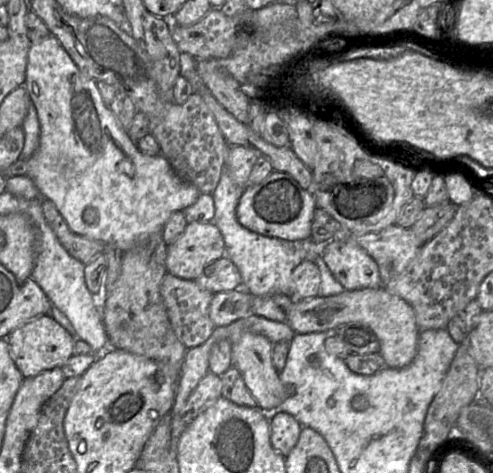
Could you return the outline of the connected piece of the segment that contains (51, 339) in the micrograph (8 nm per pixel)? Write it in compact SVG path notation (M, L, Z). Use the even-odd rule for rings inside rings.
M43 314L13 330L6 338L12 359L24 378L62 367L73 355L76 336L71 335L49 314Z

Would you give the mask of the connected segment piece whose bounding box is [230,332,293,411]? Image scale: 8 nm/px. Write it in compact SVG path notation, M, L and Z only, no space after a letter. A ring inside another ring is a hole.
M245 332L238 339L230 342L232 365L241 372L246 387L262 411L277 408L286 397L293 394L293 386L288 385L285 388L279 379L279 373L273 366L272 351L274 344L267 337L261 334Z

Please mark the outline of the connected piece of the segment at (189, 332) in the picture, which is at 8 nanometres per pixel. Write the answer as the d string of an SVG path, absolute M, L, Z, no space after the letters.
M167 273L160 286L160 294L172 328L187 349L204 343L215 326L209 316L213 293L200 287L194 280L185 280Z

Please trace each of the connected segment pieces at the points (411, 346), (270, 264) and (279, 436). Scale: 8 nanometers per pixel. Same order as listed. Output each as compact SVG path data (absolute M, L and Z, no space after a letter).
M383 285L344 290L327 297L317 295L310 299L294 300L286 319L287 325L297 334L334 330L350 322L362 323L372 329L380 344L378 353L388 368L403 368L414 359L420 333L414 310L409 303L386 290Z
M224 163L218 185L212 192L212 197L215 210L213 223L218 227L223 237L225 256L237 266L242 277L241 288L244 288L252 296L284 294L295 298L292 272L302 261L298 245L303 244L303 241L288 241L268 237L242 226L237 220L236 209L244 189L245 187L232 180L226 163Z
M282 411L276 413L269 423L271 445L286 457L296 445L303 426L291 414Z

